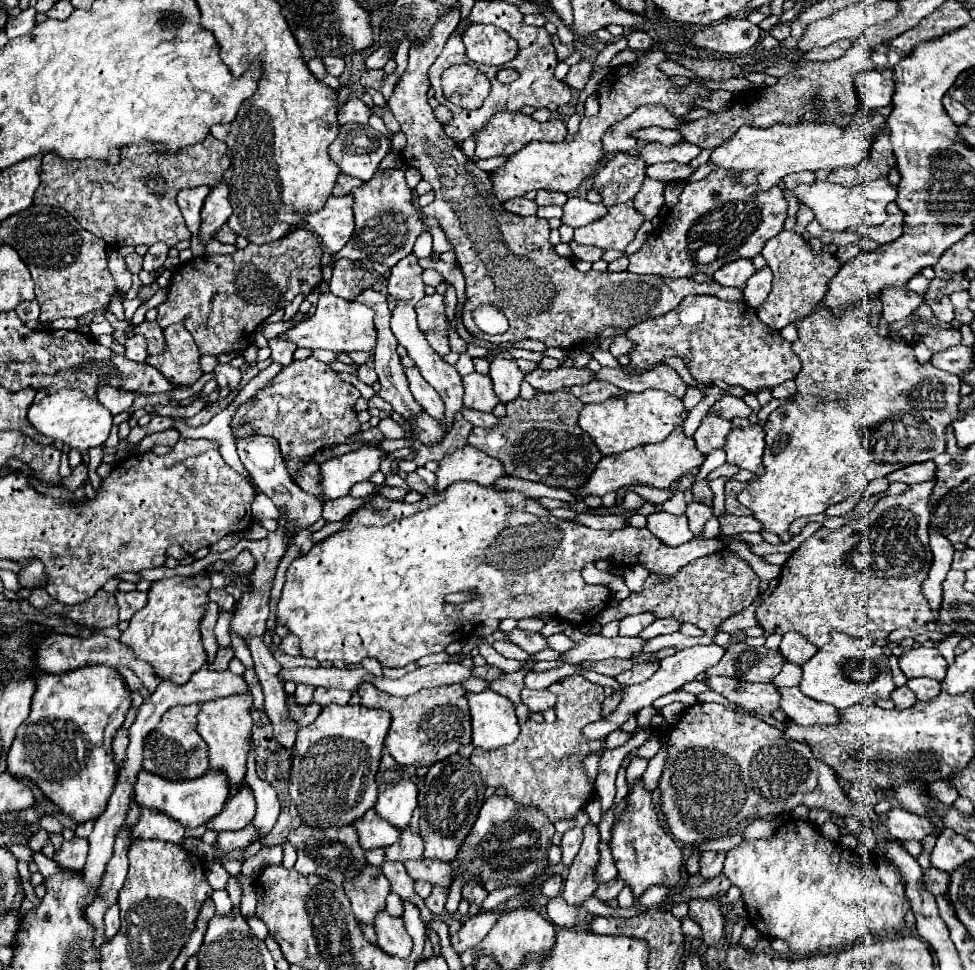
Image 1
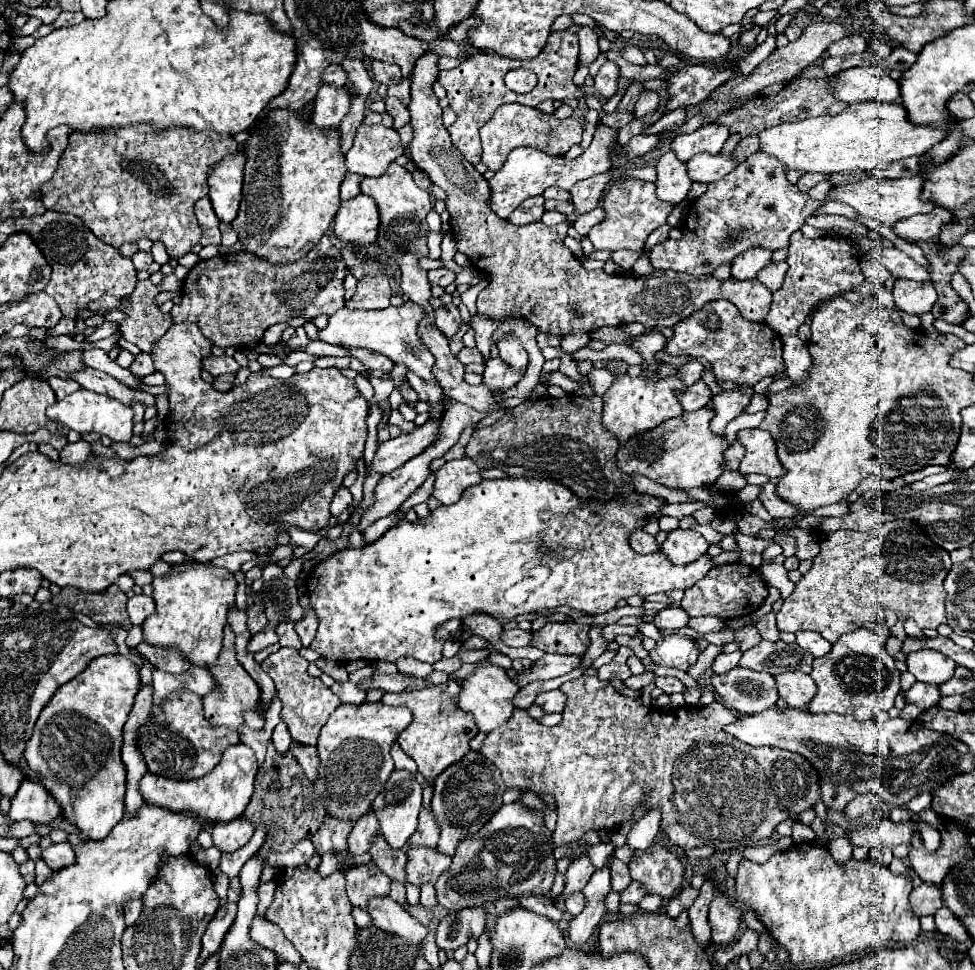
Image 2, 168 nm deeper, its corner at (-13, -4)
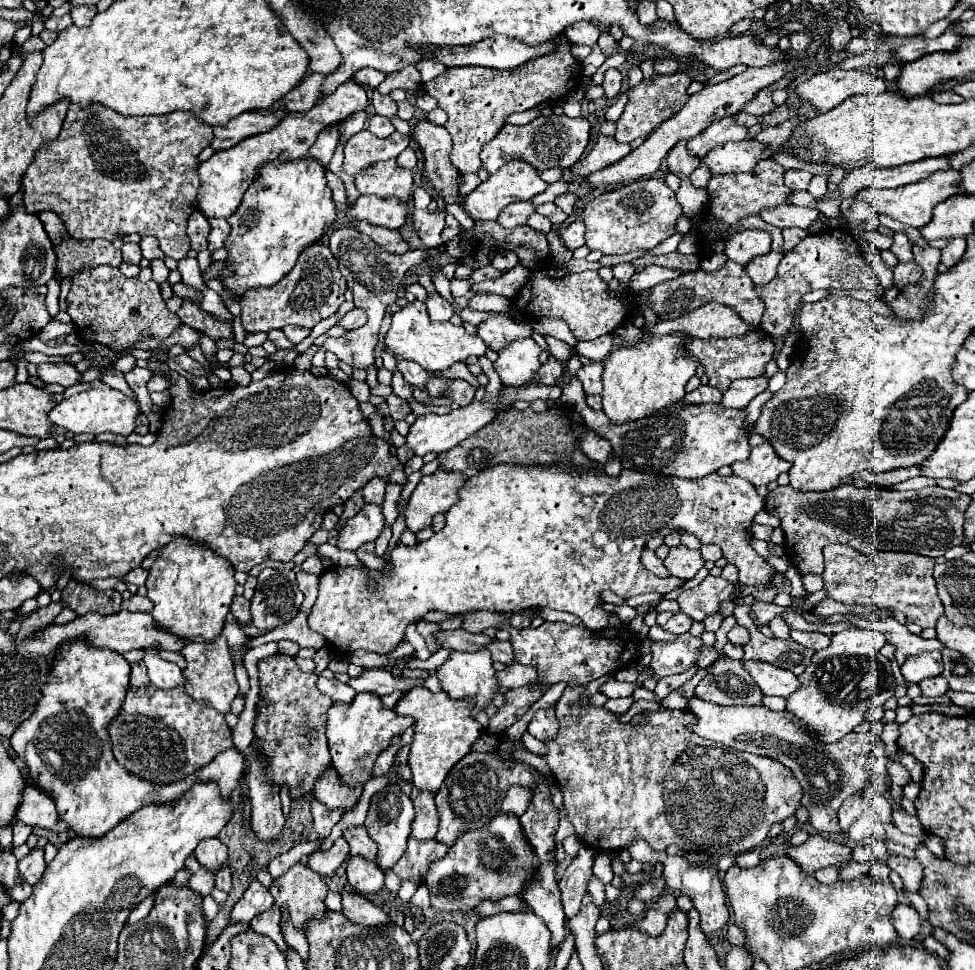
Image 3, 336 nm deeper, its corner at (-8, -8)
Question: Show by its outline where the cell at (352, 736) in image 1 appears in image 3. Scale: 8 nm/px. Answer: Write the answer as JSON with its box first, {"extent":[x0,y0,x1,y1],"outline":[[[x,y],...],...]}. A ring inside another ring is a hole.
{"extent":[326,693,414,787],"outline":[[[356,693],[354,701],[350,705],[334,703],[328,709],[326,737],[328,737],[328,747],[330,747],[334,769],[340,773],[342,781],[348,783],[350,787],[368,781],[372,775],[374,761],[390,745],[390,739],[394,735],[402,735],[412,723],[414,723],[414,719],[410,719],[406,715],[398,715],[396,711],[384,707],[384,703],[378,695]]]}

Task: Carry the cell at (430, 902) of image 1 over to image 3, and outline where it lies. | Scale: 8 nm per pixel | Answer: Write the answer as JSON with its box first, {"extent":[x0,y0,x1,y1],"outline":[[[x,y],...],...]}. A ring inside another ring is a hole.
{"extent":[424,813,538,911],"outline":[[[504,813],[504,815],[494,817],[488,825],[484,825],[480,829],[472,829],[472,831],[462,833],[456,839],[456,843],[448,849],[446,857],[434,861],[428,867],[424,883],[430,889],[430,899],[432,899],[434,909],[438,909],[438,911],[470,911],[484,899],[496,901],[496,899],[502,899],[508,895],[518,895],[522,891],[522,885],[536,873],[536,865],[538,865],[538,857],[534,855],[530,843],[526,841],[518,817],[512,813],[510,815]],[[488,839],[494,839],[498,843],[498,853],[488,851],[488,845],[486,845]]]}

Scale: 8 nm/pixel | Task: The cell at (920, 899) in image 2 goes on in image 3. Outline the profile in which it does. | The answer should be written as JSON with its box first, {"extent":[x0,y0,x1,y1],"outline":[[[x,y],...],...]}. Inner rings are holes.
{"extent":[892,905,920,941],"outline":[[[896,905],[892,911],[892,923],[898,937],[904,941],[912,941],[920,931],[920,917],[912,905]]]}

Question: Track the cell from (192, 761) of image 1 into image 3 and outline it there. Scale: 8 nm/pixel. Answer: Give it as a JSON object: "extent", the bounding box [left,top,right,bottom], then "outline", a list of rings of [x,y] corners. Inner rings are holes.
{"extent":[108,687,232,785],"outline":[[[130,687],[118,715],[110,721],[108,733],[116,761],[132,775],[160,785],[192,775],[226,747],[232,747],[232,733],[224,715],[208,703],[196,703],[182,687]]]}

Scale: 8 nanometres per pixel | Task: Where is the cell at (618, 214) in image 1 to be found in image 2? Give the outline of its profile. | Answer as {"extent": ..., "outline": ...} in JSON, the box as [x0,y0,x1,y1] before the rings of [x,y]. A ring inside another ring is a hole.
{"extent":[589,179,673,251],"outline":[[[637,179],[617,181],[607,195],[603,197],[603,209],[605,209],[605,221],[595,225],[589,231],[589,239],[595,249],[607,249],[607,251],[619,251],[619,249],[631,249],[631,251],[643,251],[645,239],[649,233],[657,227],[661,227],[667,221],[667,215],[671,213],[673,205],[659,201],[655,195],[655,183],[645,183]]]}

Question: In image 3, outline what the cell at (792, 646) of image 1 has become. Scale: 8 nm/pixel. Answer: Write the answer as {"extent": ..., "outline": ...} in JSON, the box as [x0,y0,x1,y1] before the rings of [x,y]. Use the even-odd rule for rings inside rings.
{"extent":[790,629,830,651],"outline":[[[794,629],[794,631],[790,631],[790,635],[792,635],[794,641],[798,641],[800,645],[810,647],[814,651],[820,651],[820,649],[824,649],[824,647],[830,645],[830,637],[824,635],[824,633],[818,633],[818,631],[808,633],[808,631],[796,631]]]}

